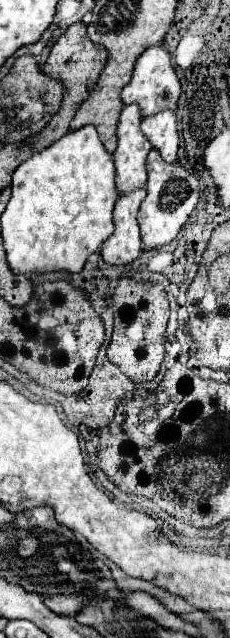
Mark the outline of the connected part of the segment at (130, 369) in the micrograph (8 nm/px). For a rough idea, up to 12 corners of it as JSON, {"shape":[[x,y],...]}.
{"shape":[[121,279],[107,359],[133,383],[163,361],[169,301],[159,283]]}

